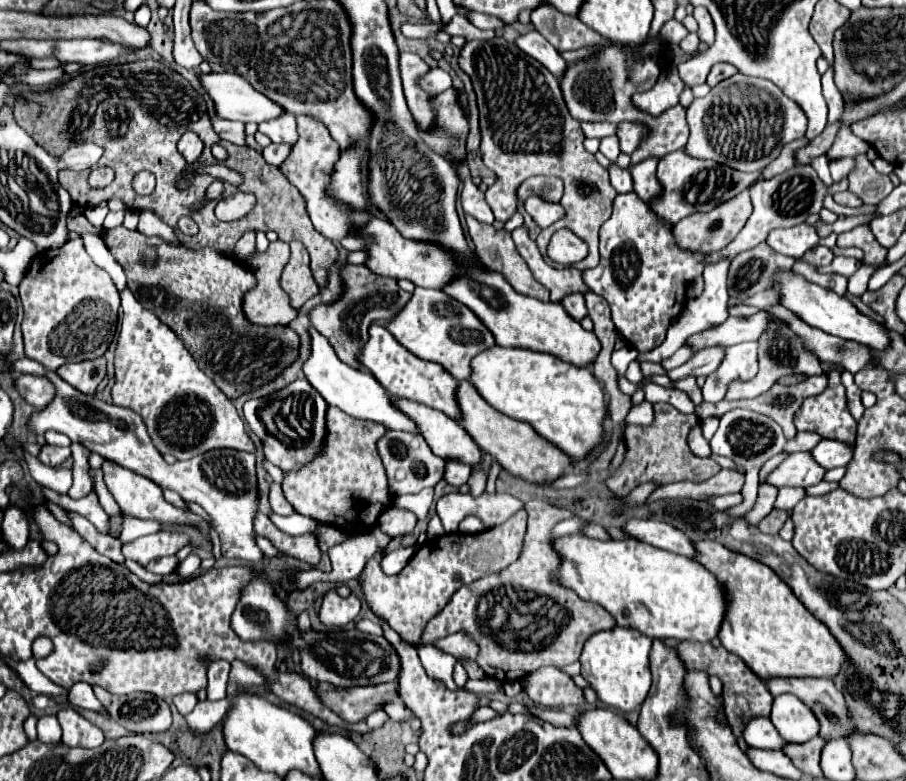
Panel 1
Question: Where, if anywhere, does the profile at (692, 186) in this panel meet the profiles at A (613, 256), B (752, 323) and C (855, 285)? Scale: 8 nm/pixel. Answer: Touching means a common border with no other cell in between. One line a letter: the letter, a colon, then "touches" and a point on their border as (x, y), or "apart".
A: touches (659, 216)
B: apart
C: apart

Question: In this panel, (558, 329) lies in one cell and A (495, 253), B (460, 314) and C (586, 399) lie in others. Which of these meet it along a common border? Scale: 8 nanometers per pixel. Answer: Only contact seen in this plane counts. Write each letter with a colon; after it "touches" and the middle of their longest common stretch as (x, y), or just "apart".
A: touches (507, 281)
B: touches (473, 312)
C: touches (545, 352)

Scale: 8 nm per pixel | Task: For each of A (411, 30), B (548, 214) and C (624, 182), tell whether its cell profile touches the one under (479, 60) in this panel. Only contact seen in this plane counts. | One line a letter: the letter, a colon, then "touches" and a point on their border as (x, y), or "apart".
A: apart
B: touches (563, 210)
C: touches (610, 182)

